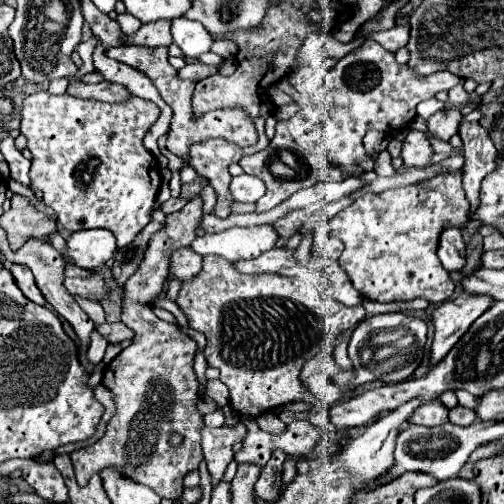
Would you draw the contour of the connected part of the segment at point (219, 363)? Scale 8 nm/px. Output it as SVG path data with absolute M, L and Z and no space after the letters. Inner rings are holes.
M219 256L203 258L201 272L193 280L181 284L175 302L185 312L189 326L205 334L207 338L205 358L209 366L219 368L221 382L229 388L233 408L241 416L253 416L253 418L289 402L307 402L313 408L317 400L303 386L299 378L303 364L309 358L313 358L321 348L325 348L329 342L333 342L339 334L359 324L367 314L363 306L349 308L325 294L319 296L317 292L305 292L301 282L291 276L239 274L227 260L221 260Z

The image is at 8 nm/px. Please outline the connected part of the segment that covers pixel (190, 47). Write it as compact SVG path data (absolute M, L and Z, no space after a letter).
M187 18L173 20L171 34L173 34L173 42L183 50L183 54L191 58L197 58L199 54L209 52L213 44L203 24L197 24L195 20L187 20Z

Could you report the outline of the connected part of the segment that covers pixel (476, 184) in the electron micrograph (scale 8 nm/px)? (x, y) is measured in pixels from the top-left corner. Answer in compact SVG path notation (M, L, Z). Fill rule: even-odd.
M461 122L459 136L465 150L463 184L471 210L479 208L479 188L485 176L497 168L497 150L489 138L489 132L479 122Z

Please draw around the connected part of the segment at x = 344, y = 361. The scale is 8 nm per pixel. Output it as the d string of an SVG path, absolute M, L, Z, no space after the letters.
M347 332L347 338L343 338L337 346L335 346L335 360L341 368L351 368L349 364L349 358L347 358L347 344L349 344L349 332Z

